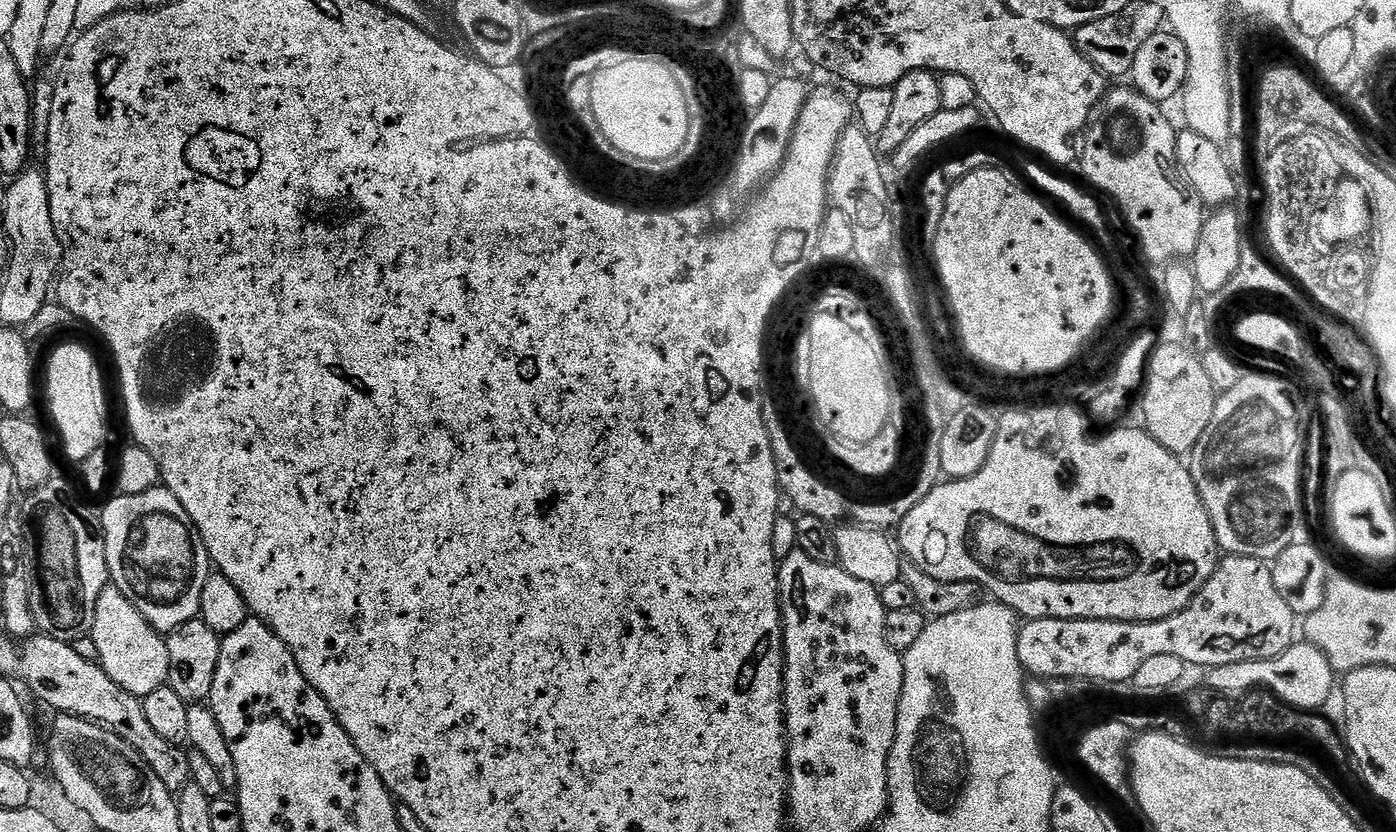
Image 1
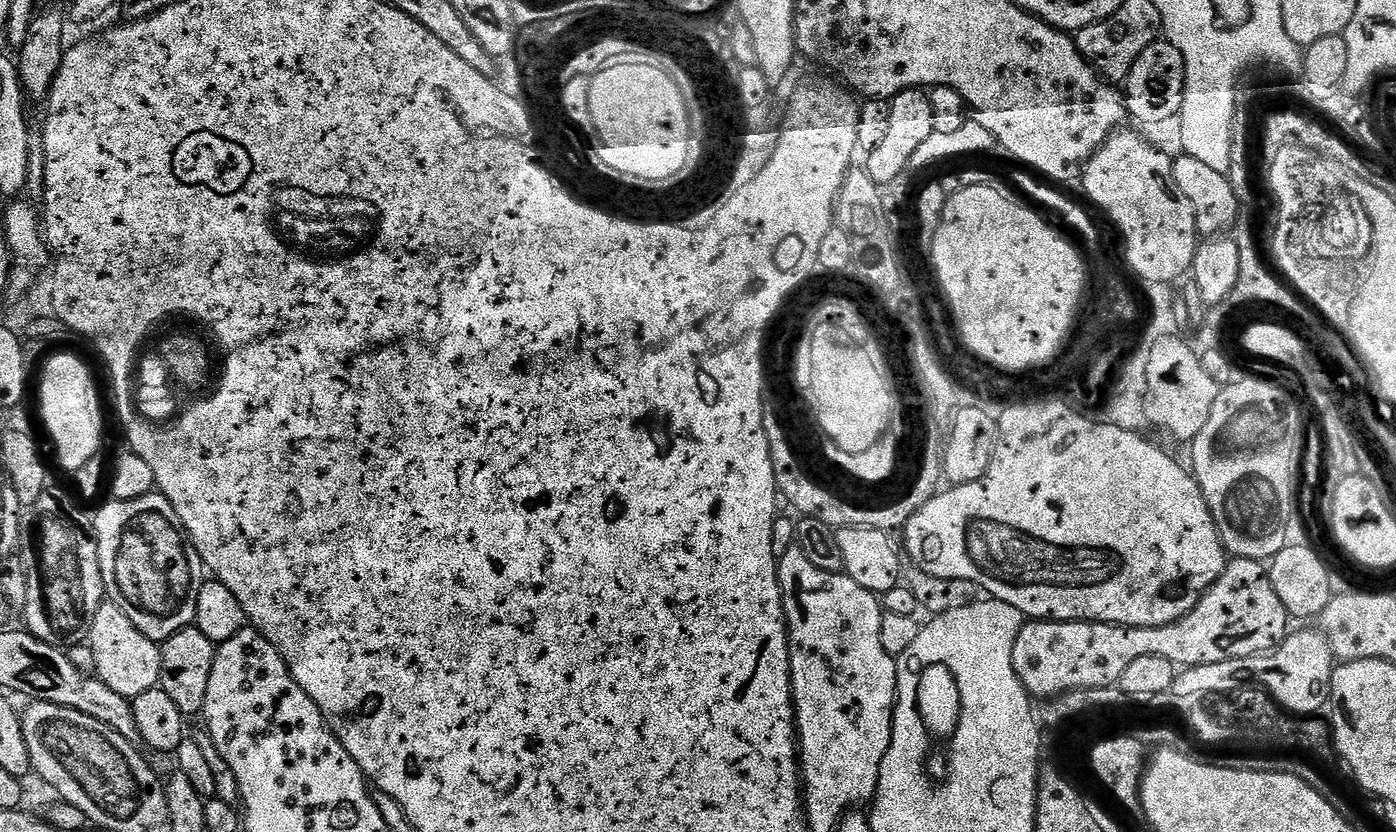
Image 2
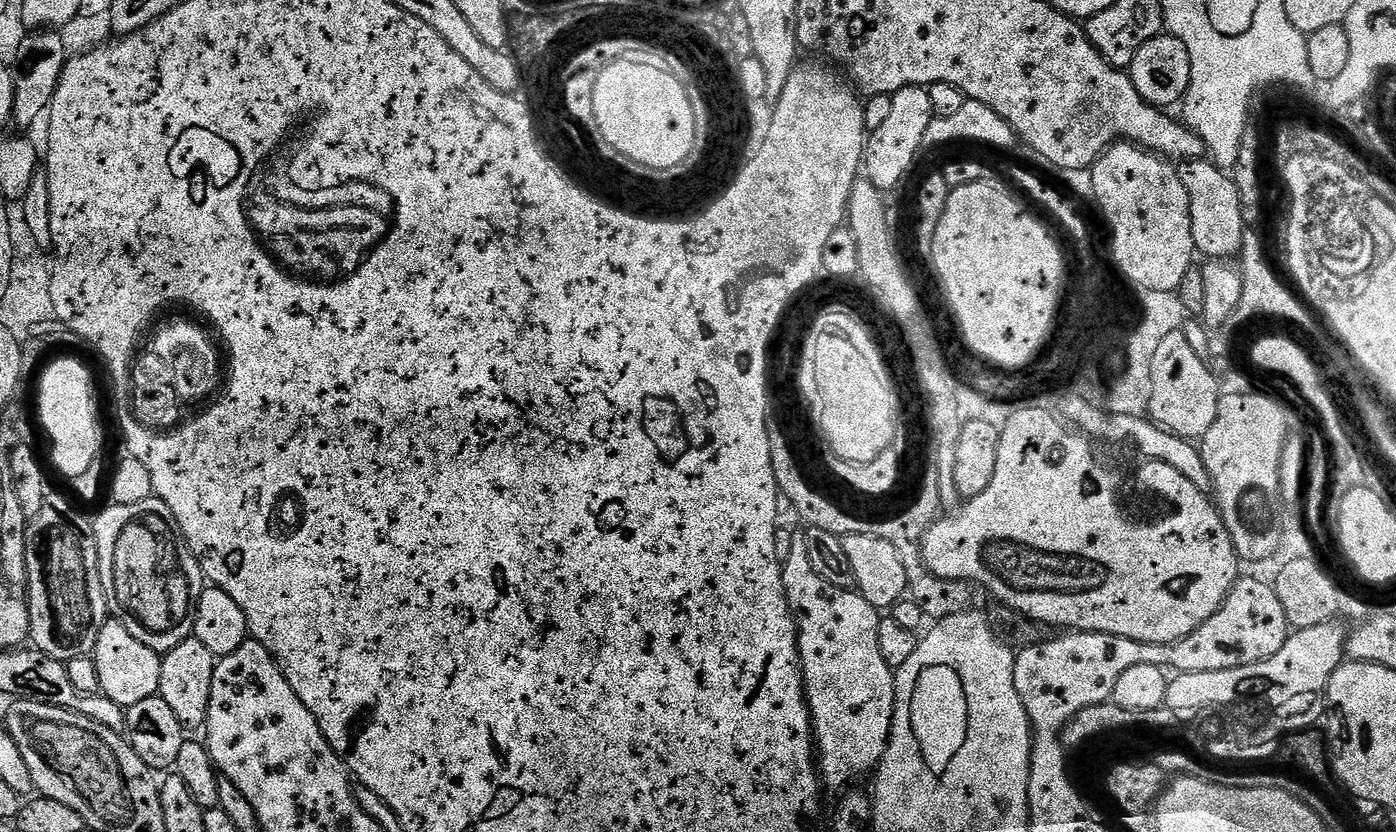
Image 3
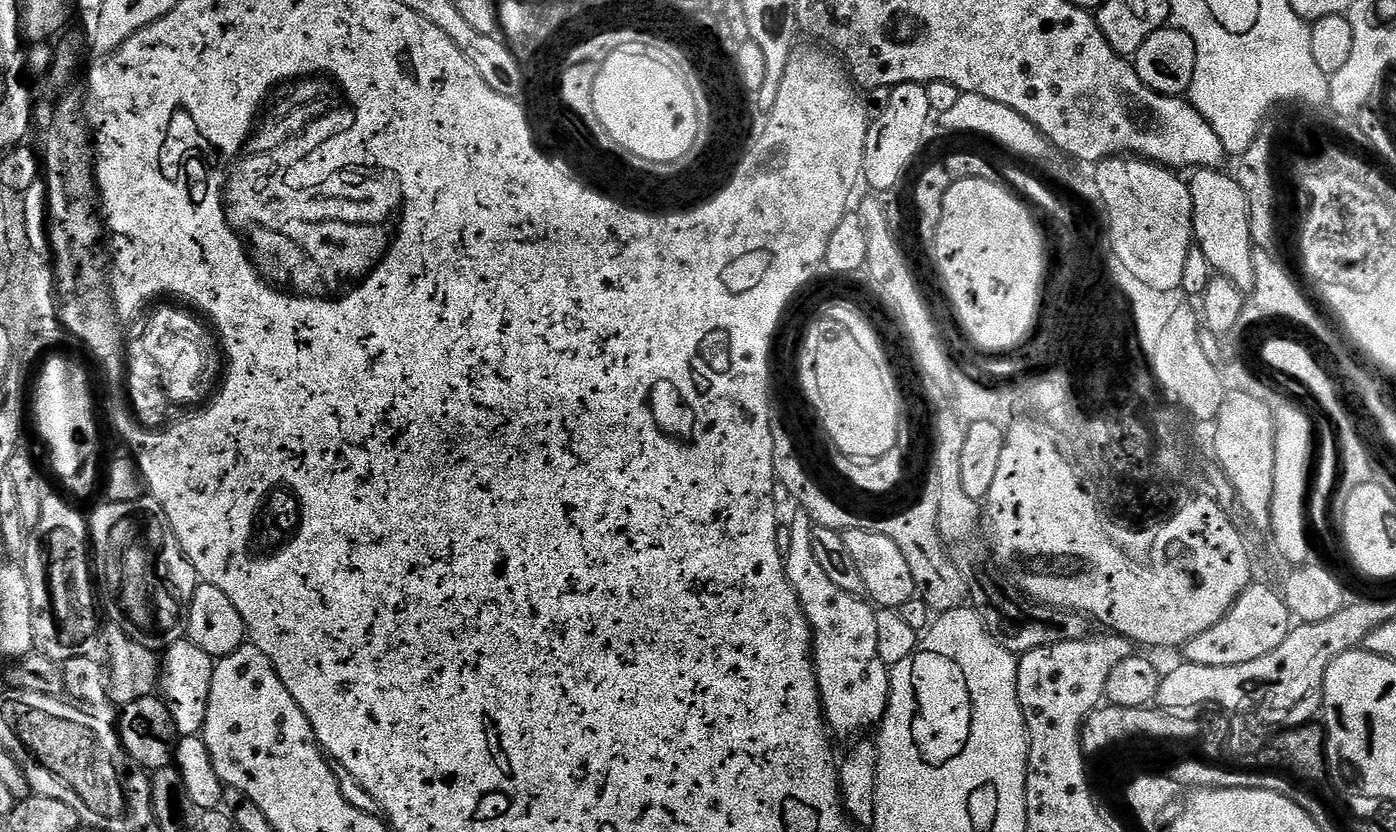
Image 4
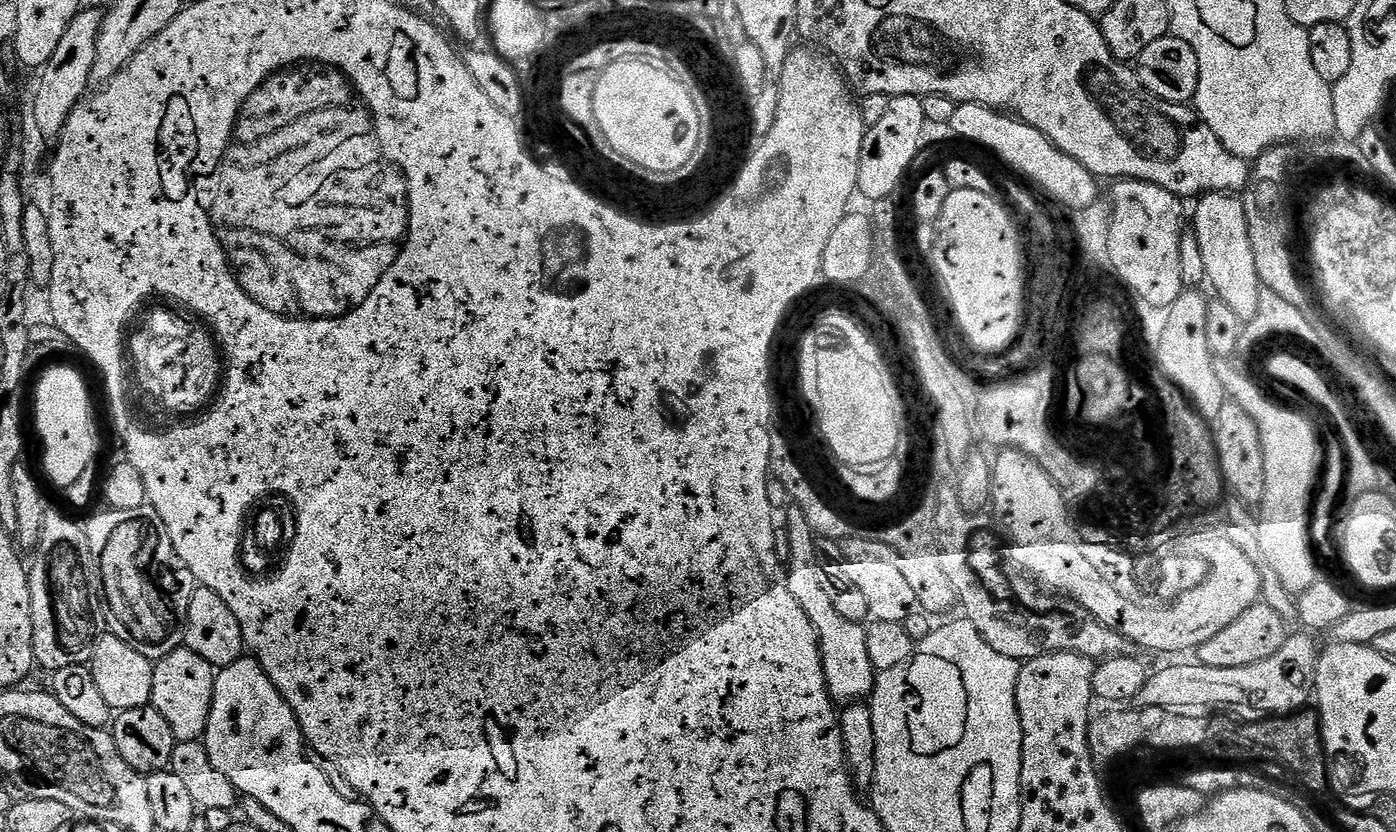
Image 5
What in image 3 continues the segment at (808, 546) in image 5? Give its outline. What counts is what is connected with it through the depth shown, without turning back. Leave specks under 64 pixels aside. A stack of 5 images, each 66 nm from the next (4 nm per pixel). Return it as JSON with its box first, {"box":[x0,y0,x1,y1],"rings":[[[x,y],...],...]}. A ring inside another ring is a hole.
{"box":[782,530,896,790],"rings":[[[800,530],[793,531],[792,545],[790,546],[790,558],[782,561],[784,570],[784,589],[788,595],[788,605],[792,611],[792,616],[796,619],[796,637],[798,638],[798,650],[800,651],[800,669],[804,675],[804,696],[808,700],[808,712],[812,716],[812,734],[814,737],[814,748],[818,753],[818,771],[822,777],[823,783],[832,788],[844,790],[849,787],[851,780],[856,780],[859,776],[864,776],[879,768],[880,760],[886,754],[888,749],[888,739],[892,733],[892,719],[896,709],[896,678],[894,669],[882,658],[882,650],[878,647],[878,626],[882,619],[881,613],[866,598],[862,598],[860,593],[842,586],[834,586],[834,582],[826,582],[814,566],[810,566],[810,558],[806,558],[806,538],[804,532]]]}

